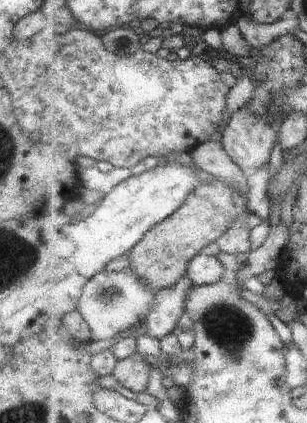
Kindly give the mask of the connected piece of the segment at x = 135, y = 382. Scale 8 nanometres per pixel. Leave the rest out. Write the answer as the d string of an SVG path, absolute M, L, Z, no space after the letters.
M134 354L124 360L119 360L118 366L114 370L113 376L124 388L132 393L142 393L148 388L150 374L153 368L146 364L144 355Z

